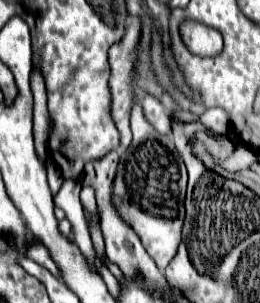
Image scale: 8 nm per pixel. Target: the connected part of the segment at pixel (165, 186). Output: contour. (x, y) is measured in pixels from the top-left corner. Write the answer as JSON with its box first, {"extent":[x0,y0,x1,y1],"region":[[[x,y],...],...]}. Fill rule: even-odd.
{"extent":[114,106,186,270],"region":[[[140,106],[132,108],[132,134],[134,140],[122,152],[118,174],[114,182],[114,204],[122,218],[136,230],[146,252],[154,258],[156,266],[164,270],[176,256],[180,246],[180,230],[184,226],[184,200],[186,200],[186,166],[174,148],[170,136],[158,134],[142,116]]]}

